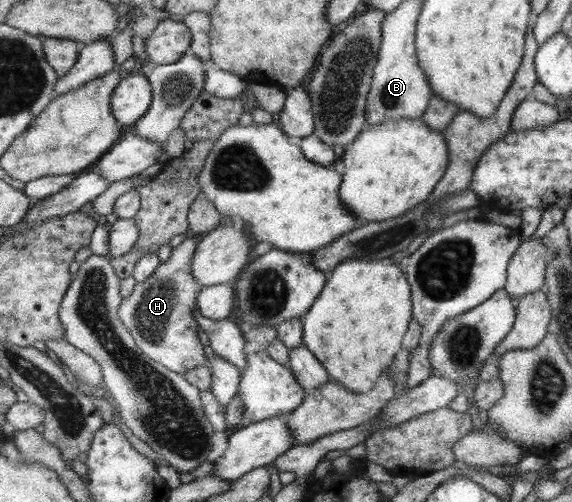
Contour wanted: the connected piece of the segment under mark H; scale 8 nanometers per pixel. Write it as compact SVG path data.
M189 234L183 243L172 249L169 258L159 263L147 280L136 283L131 295L122 298L117 313L137 347L148 358L178 374L187 373L198 365L207 366L210 359L199 339L199 324L194 318L197 297L203 286L191 276L191 263L200 237Z

